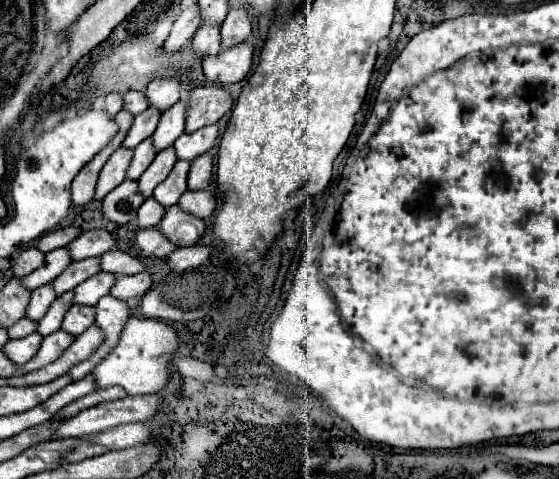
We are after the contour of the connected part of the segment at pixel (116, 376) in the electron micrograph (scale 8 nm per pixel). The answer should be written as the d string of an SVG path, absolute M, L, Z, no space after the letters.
M131 317L121 333L117 347L95 367L93 375L99 387L119 385L127 391L127 395L149 395L167 387L171 379L169 361L179 347L179 337L173 327L159 319Z

